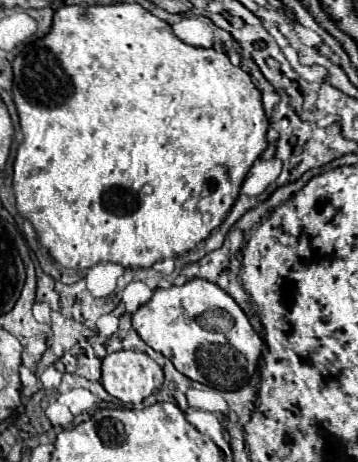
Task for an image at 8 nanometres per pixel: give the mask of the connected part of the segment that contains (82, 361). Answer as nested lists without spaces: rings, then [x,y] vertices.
[[[89,338],[79,339],[77,344],[71,349],[70,353],[77,358],[77,369],[75,373],[89,379],[89,381],[99,381],[101,377],[102,360],[96,356]]]

